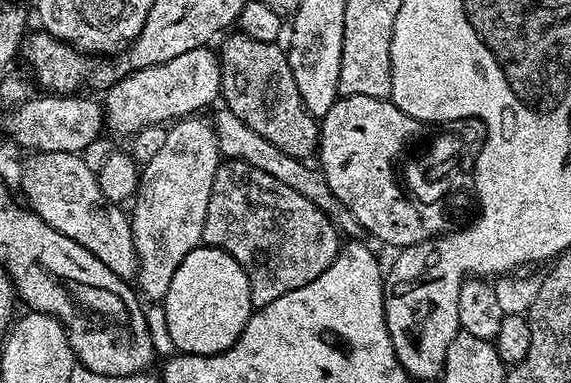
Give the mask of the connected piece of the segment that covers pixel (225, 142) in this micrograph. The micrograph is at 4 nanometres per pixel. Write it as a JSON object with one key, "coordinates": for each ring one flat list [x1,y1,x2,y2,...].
{"coordinates":[[226,107,220,108,220,112,213,118,213,126,215,135,218,137,218,149,220,156,227,159,237,159,253,165,254,168,261,169,262,172,269,173,277,181,282,181,291,189,296,189,297,193,301,193,309,201,313,201,319,209,331,218,336,228,348,238,357,239,362,236,363,230,360,223,347,207,342,205,329,185,324,181,322,170,308,165,304,160,289,157,281,149,277,149,272,142,265,140,259,133,253,133,251,129,239,117,228,110]]}

